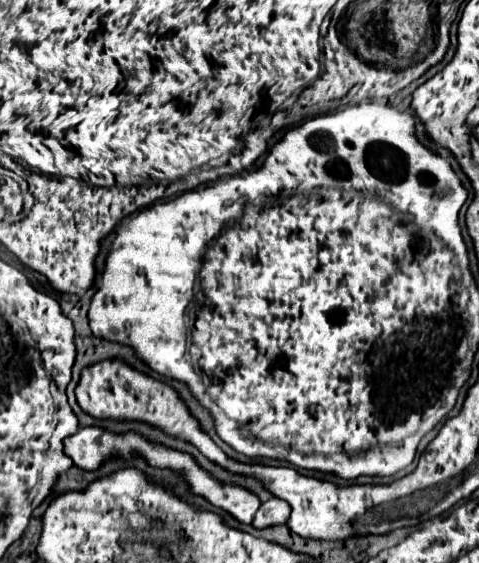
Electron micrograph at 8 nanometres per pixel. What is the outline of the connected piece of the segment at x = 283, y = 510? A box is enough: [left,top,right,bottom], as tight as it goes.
[251,498,289,528]

